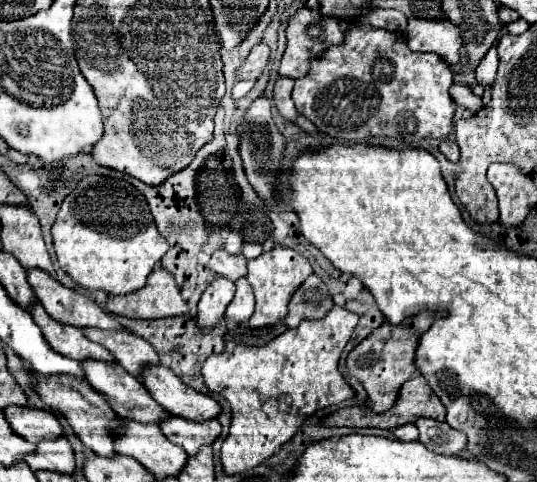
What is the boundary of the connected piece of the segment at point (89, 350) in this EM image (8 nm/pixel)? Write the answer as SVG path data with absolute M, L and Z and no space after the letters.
M36 304L30 314L32 314L34 322L42 328L50 346L54 350L58 350L60 354L64 354L68 358L74 358L78 362L84 362L84 360L114 362L114 356L104 346L86 338L82 334L82 330L78 330L74 326L64 326L64 324L58 324L56 320L52 320L46 314L46 310L42 308L42 304Z

